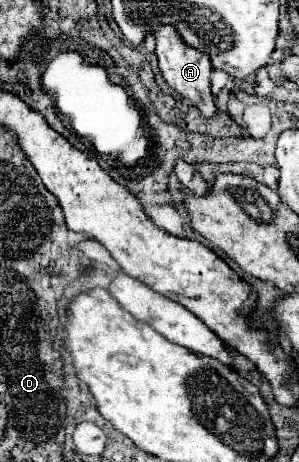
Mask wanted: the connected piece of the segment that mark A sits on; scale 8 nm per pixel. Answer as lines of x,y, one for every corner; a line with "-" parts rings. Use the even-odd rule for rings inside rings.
161,27
155,33
155,41
157,41
157,49
155,55
159,59
159,69
163,79
167,81
167,85
181,97
193,103
193,107
197,107
201,111
203,117
213,117
217,113
217,105
211,93
211,73
213,73
213,65
207,57
207,53
201,53
189,45
185,45
181,41
181,37
177,35
177,31
173,27

